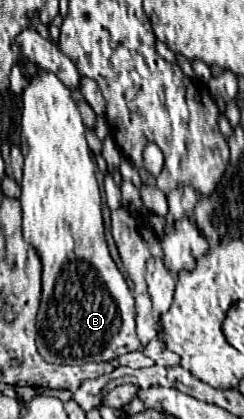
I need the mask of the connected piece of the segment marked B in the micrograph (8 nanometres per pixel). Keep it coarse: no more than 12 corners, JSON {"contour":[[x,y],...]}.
{"contour":[[70,89],[22,93],[24,239],[54,365],[140,351]]}

